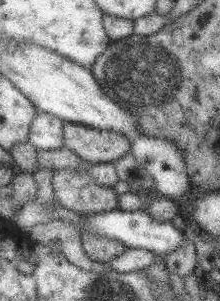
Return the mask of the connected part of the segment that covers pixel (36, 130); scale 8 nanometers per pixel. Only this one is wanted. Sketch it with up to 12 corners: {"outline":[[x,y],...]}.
{"outline":[[38,111],[27,142],[37,150],[62,147],[62,123]]}

